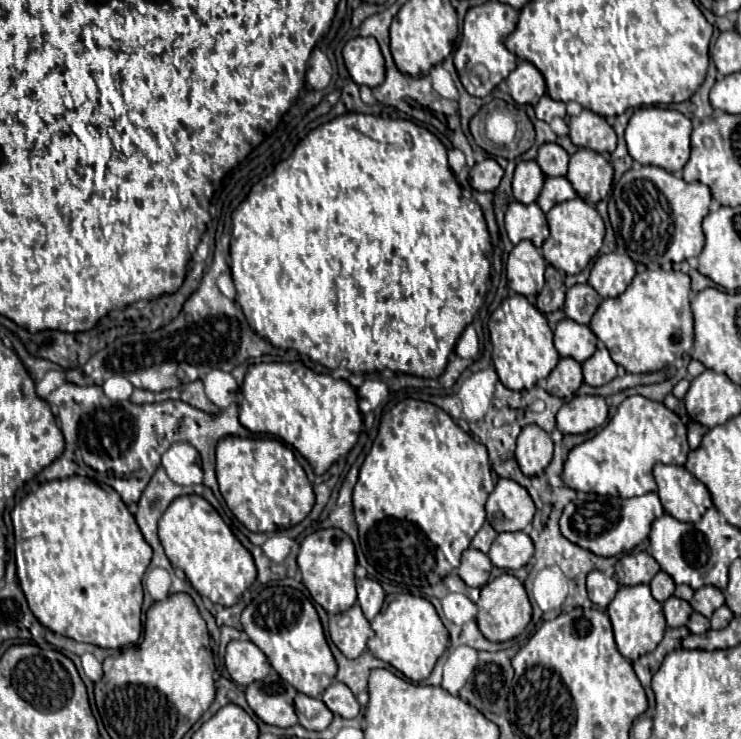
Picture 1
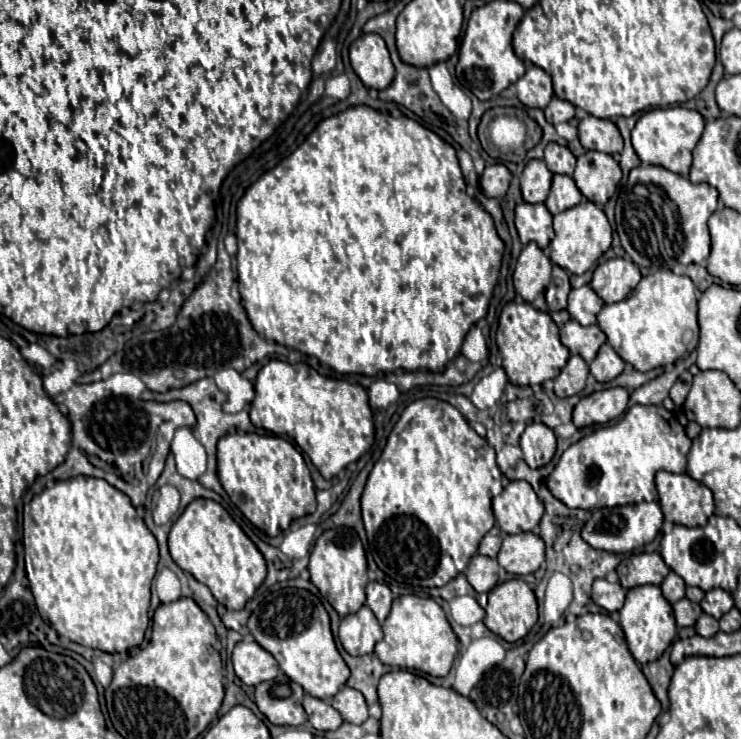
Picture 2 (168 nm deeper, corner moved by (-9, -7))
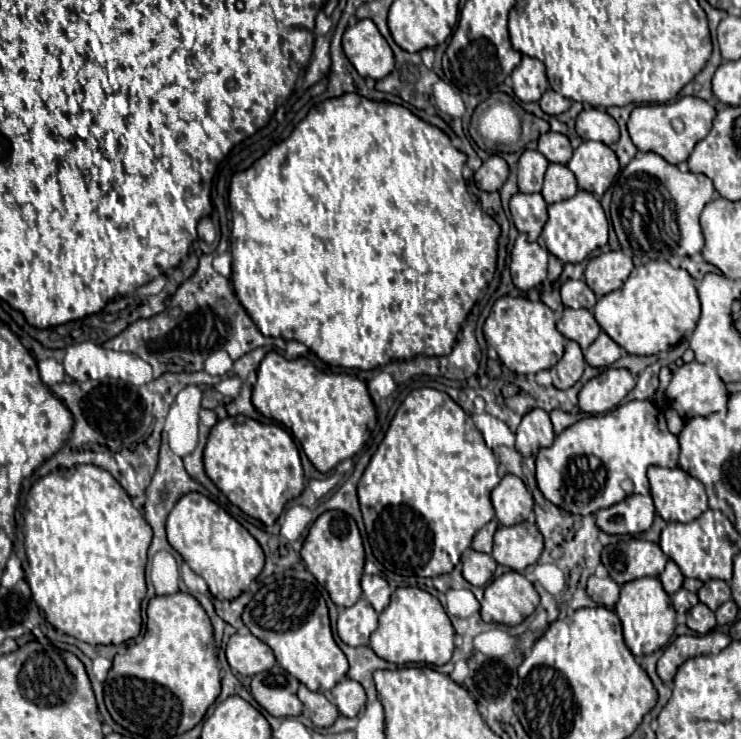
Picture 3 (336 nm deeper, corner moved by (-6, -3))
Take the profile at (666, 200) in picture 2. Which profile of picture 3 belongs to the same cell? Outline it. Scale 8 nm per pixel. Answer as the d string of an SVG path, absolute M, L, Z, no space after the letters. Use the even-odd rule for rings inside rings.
M637 152L637 156L623 168L613 184L613 200L611 200L611 222L615 226L615 234L623 246L623 252L631 256L647 256L651 260L669 260L669 256L693 256L703 248L703 234L699 226L699 214L707 202L711 202L715 188L713 182L705 174L681 172L677 166L669 164L655 152Z

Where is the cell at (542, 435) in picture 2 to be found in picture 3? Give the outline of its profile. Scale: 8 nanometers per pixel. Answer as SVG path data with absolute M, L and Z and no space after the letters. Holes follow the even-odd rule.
M533 408L523 416L523 420L517 428L515 448L523 456L535 456L537 450L543 446L549 446L553 442L553 438L555 438L555 434L553 434L549 414L541 408Z

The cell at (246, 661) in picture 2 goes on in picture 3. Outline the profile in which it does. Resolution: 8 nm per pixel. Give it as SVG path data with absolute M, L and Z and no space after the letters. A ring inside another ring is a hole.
M233 634L227 642L227 660L243 676L265 672L275 664L273 650L253 634Z

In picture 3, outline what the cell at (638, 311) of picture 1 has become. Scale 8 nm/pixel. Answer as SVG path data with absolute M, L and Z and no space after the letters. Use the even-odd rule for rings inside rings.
M653 260L633 268L627 282L597 300L593 316L599 326L629 354L651 356L675 346L681 338L689 338L699 320L699 298L695 280L683 268L673 268L669 262Z

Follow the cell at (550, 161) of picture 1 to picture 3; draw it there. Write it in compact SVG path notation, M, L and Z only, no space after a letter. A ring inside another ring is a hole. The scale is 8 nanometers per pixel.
M545 132L539 138L539 148L537 148L549 162L559 162L559 164L567 164L573 156L573 148L571 142L565 134L559 132Z

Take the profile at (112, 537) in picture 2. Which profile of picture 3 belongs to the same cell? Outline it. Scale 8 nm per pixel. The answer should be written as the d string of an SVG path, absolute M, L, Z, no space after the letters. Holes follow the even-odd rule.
M79 464L61 468L31 486L23 513L24 546L29 565L25 580L49 624L87 644L121 644L135 638L141 630L145 562L153 534L121 484L99 466Z

